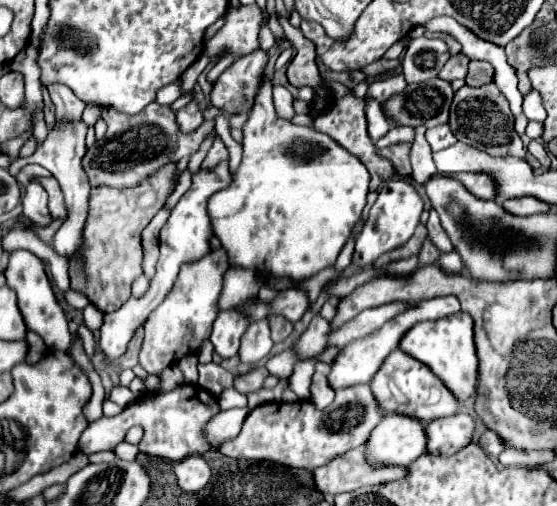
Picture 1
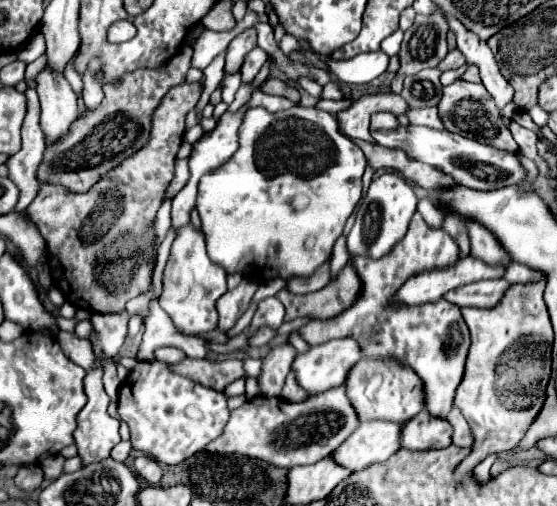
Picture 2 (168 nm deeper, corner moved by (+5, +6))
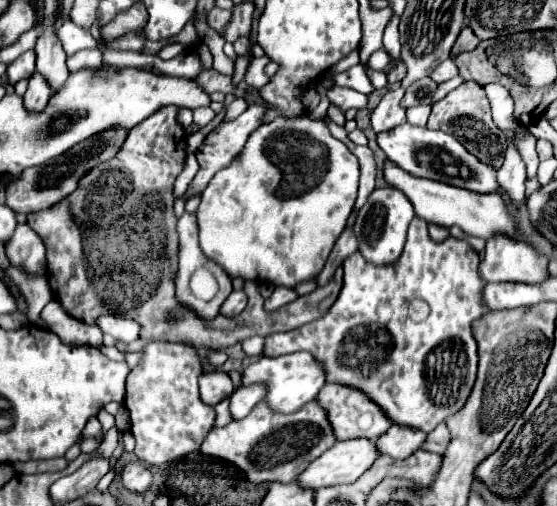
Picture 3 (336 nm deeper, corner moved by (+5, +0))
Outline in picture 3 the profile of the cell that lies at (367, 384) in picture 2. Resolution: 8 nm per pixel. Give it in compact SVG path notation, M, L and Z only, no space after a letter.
M328 382L322 392L318 394L318 402L328 410L330 424L334 428L334 434L338 440L348 440L348 438L378 438L382 432L386 432L394 422L378 408L374 406L374 400L368 400L368 396L358 390L358 388L348 388L346 384L334 384Z

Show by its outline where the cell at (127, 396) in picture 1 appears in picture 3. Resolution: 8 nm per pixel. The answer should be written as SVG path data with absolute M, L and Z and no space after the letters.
M50 300L40 316L48 324L48 328L58 334L58 338L64 344L90 346L90 348L100 348L102 346L102 332L100 332L100 328L84 324L84 322L68 316L64 312L62 304L58 304L58 300Z

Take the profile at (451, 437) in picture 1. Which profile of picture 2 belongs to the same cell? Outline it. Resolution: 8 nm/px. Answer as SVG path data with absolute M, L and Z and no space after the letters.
M416 414L400 432L400 448L406 450L430 450L446 448L450 444L452 428L442 418L430 418L430 414Z

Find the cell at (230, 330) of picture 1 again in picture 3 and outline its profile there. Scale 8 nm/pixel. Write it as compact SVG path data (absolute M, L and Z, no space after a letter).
M240 290L240 292L232 292L224 304L220 306L220 314L222 316L238 316L246 306L246 294Z

